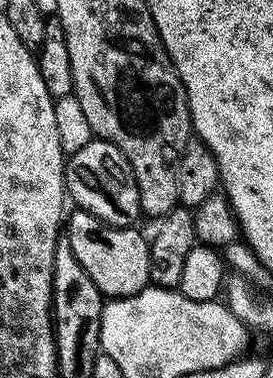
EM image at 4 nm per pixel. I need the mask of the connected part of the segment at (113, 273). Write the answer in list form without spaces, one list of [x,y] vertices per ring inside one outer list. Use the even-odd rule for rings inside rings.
[[[69,212],[66,217],[66,240],[78,263],[82,263],[86,275],[94,279],[94,287],[98,287],[98,291],[108,299],[129,297],[149,288],[149,238],[143,237],[139,228],[108,225],[105,221],[99,221],[93,213],[75,212]]]

